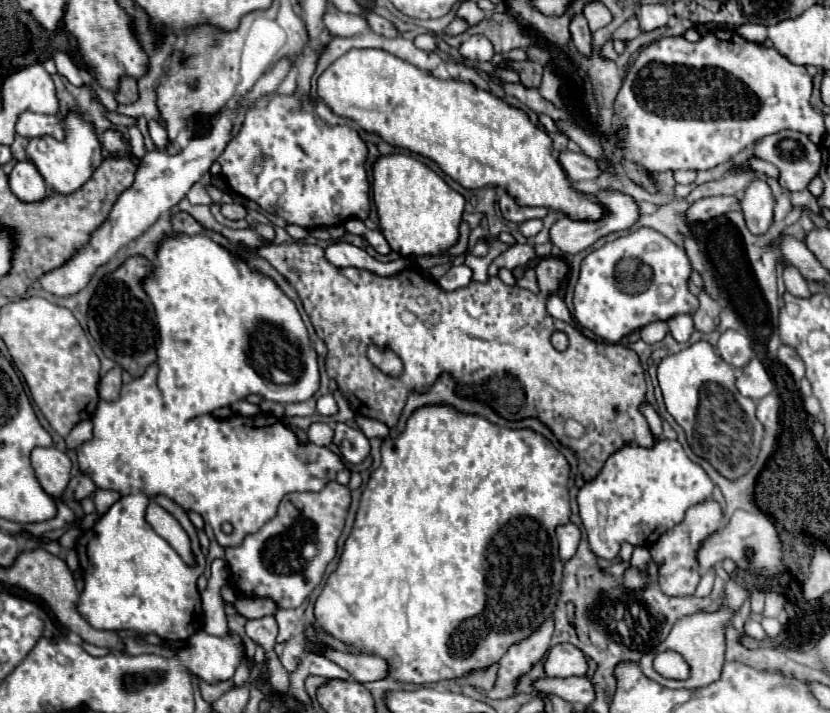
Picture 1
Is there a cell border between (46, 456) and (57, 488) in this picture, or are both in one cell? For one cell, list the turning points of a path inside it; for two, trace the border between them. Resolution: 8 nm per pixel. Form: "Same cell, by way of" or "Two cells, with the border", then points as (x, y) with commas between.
Same cell, by way of (53, 472)

